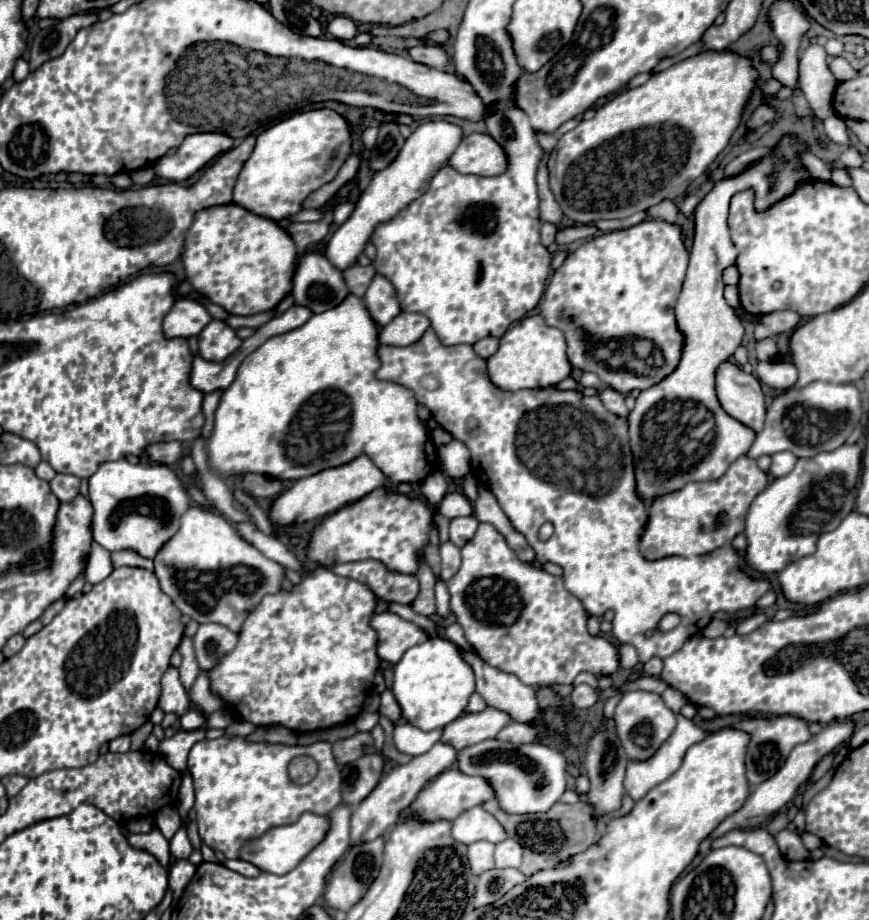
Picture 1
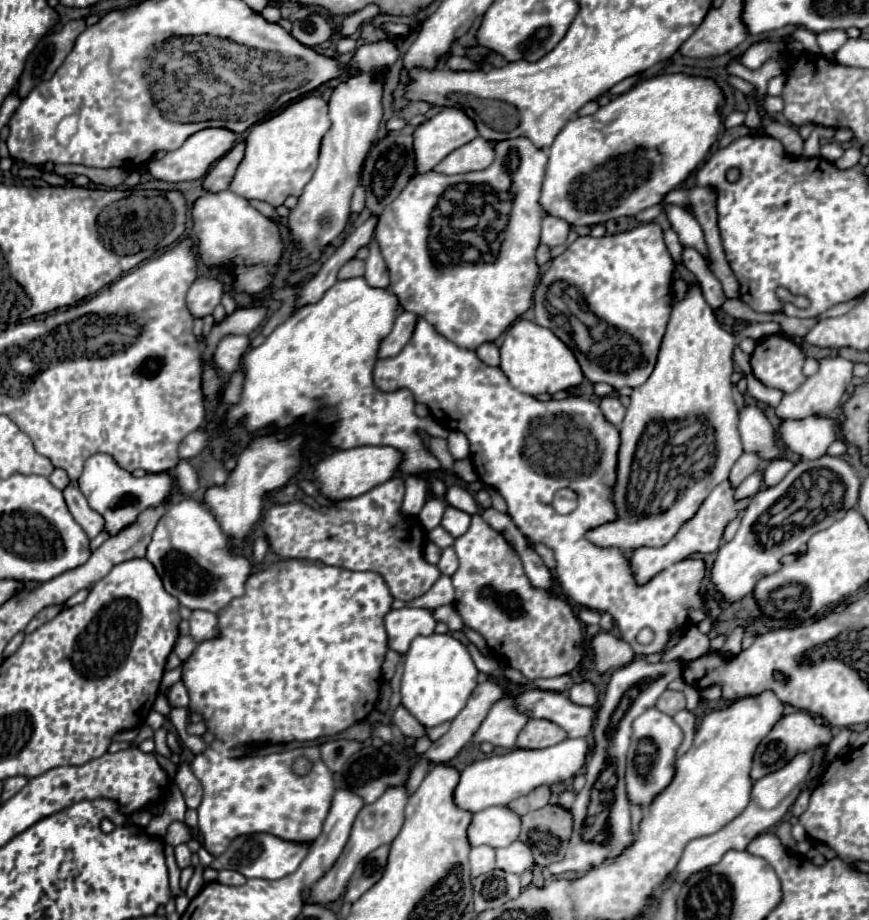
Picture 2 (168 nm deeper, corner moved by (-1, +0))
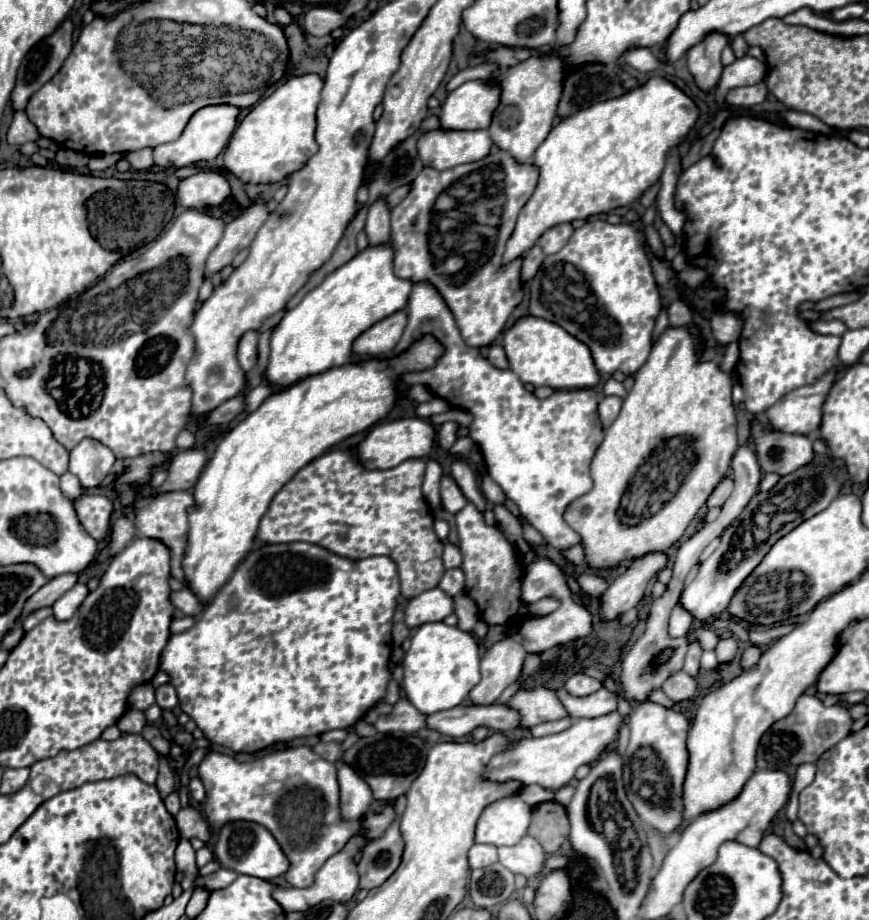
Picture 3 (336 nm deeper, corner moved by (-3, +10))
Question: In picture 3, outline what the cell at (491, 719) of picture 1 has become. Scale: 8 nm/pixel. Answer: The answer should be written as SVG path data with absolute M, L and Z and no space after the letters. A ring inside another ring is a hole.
M534 687L534 689L518 691L508 701L508 705L522 713L522 727L534 727L534 725L544 723L544 721L570 717L566 707L558 699L556 691L546 689L546 687Z

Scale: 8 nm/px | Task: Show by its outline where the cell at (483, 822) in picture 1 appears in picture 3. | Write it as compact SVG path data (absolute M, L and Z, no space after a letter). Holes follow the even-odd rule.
M520 795L506 797L488 805L476 825L476 843L490 843L496 847L516 845L528 831L532 807Z

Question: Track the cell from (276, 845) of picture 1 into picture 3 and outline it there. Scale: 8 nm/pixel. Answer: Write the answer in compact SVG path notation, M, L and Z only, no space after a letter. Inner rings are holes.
M230 821L230 823L222 825L220 833L218 833L218 843L214 847L214 855L222 867L232 869L240 875L258 877L264 881L272 881L272 879L284 875L290 867L286 855L282 853L278 841L272 837L272 833L266 827L262 827L258 823L250 823L250 821Z

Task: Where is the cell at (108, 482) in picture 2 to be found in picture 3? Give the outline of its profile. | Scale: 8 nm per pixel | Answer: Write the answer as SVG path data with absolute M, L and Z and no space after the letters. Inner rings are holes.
M82 439L70 449L68 471L74 473L86 489L94 489L112 469L114 453L96 439Z

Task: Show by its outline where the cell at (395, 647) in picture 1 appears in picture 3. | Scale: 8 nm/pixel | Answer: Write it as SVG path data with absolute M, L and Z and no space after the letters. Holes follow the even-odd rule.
M434 587L408 601L406 625L412 629L422 623L442 621L452 611L454 611L454 599L448 593L444 593L440 587Z

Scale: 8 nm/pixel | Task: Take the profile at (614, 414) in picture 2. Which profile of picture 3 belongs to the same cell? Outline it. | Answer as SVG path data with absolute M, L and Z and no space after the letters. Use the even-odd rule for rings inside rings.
M604 397L598 403L598 415L600 415L602 429L608 429L608 425L612 425L612 421L620 413L620 405L622 405L622 399L620 397Z

